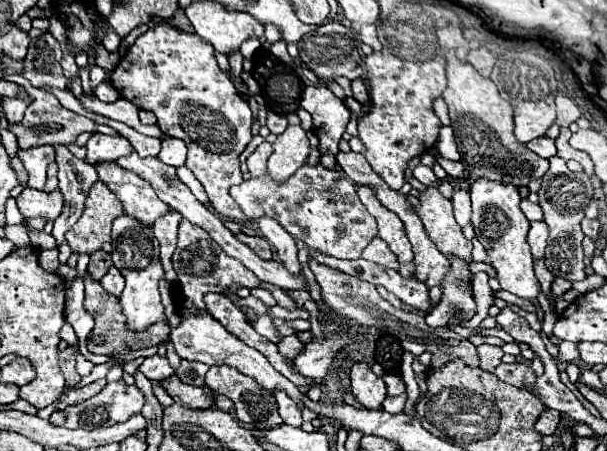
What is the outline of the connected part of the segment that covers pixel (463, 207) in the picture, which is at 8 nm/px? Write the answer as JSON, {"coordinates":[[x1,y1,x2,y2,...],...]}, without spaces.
{"coordinates":[[457,190,451,198,453,202,453,210,455,210,455,220,461,224,461,226,467,226,469,224,469,218,471,218,471,202,469,202,469,192,467,190]]}

